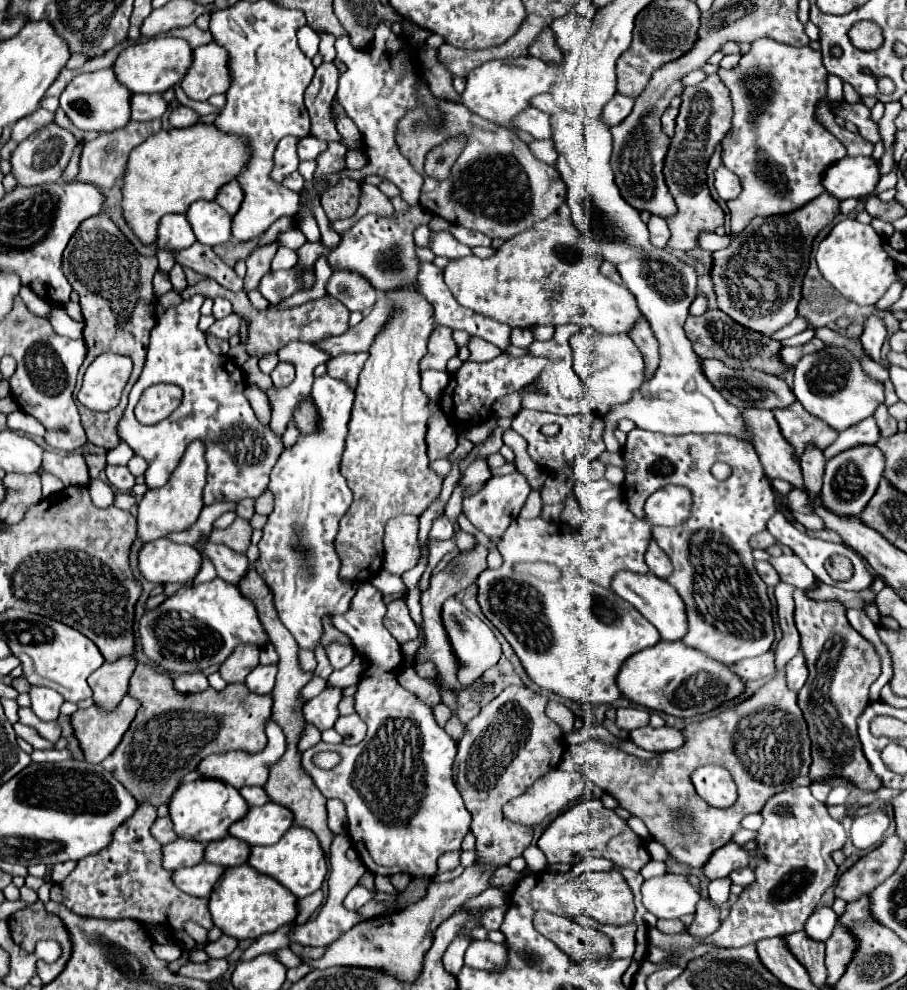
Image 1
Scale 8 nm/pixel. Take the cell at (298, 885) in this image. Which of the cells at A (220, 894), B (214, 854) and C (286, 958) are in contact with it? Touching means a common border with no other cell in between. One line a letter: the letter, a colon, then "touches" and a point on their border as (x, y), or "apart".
A: touches (273, 879)
B: touches (249, 854)
C: apart

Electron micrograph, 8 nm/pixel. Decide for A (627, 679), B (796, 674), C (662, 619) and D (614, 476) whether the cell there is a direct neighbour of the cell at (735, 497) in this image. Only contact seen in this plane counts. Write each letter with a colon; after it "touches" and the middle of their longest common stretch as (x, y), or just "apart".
A: touches (704, 653)
B: apart
C: touches (683, 603)
D: touches (624, 478)

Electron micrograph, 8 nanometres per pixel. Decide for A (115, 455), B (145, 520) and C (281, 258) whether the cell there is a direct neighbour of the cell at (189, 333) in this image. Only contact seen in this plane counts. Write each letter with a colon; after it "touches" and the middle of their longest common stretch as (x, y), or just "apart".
A: touches (129, 447)
B: touches (178, 463)
C: apart

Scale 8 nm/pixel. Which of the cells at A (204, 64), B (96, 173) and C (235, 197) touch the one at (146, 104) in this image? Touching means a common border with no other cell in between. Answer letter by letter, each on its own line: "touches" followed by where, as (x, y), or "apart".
A: apart
B: touches (141, 121)
C: apart

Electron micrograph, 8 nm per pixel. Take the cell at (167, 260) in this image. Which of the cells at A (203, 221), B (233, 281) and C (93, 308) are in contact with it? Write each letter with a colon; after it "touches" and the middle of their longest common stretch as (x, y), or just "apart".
A: touches (191, 227)
B: touches (182, 249)
C: touches (157, 261)

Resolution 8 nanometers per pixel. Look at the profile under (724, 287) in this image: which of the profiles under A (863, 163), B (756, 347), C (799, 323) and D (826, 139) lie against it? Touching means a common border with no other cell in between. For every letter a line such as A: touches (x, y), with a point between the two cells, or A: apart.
A: touches (832, 195)
B: touches (741, 323)
C: touches (783, 326)
D: touches (767, 216)

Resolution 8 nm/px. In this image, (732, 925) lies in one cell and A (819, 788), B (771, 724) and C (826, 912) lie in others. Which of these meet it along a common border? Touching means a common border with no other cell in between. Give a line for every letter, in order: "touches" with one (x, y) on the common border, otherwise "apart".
A: touches (815, 797)
B: touches (782, 791)
C: touches (809, 916)

